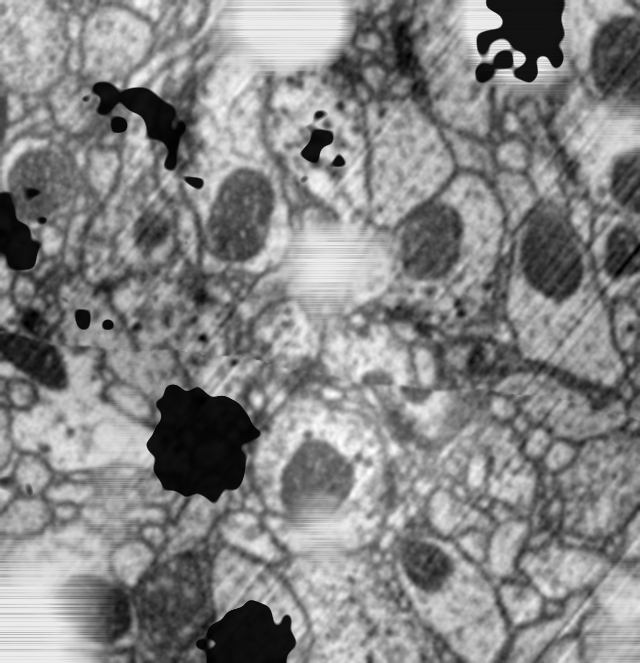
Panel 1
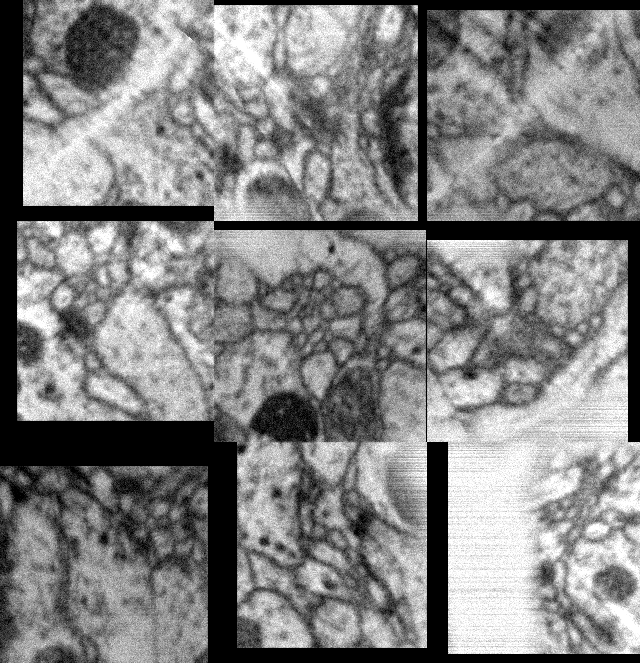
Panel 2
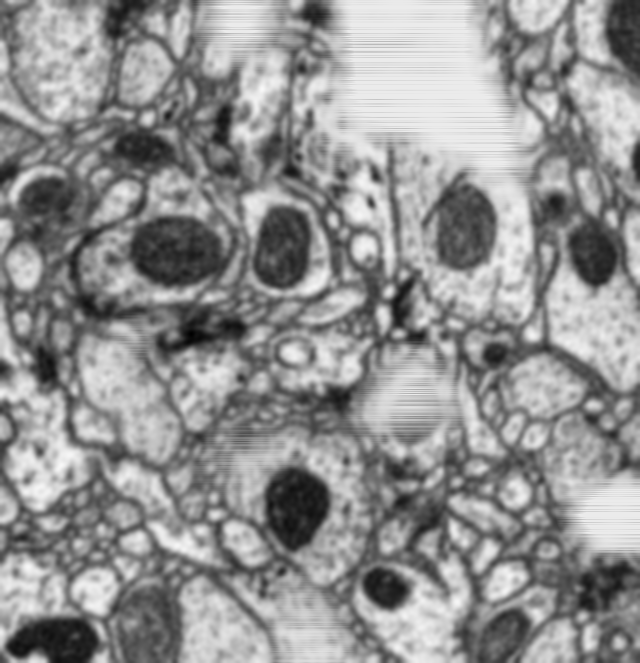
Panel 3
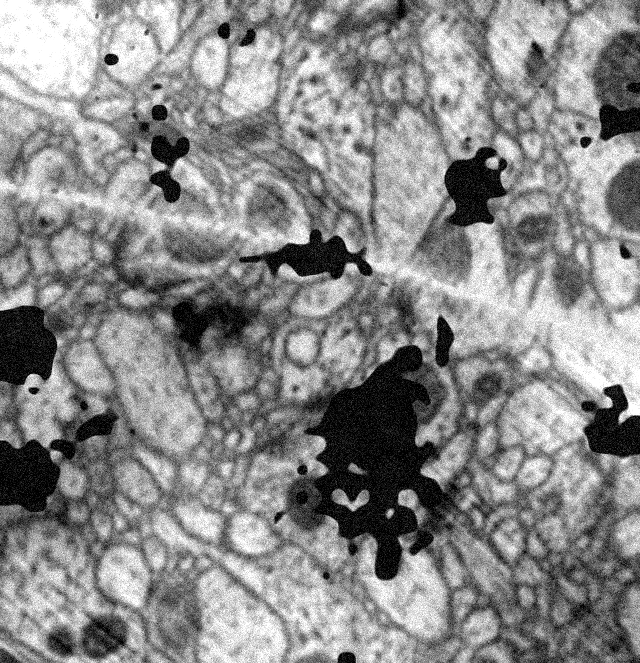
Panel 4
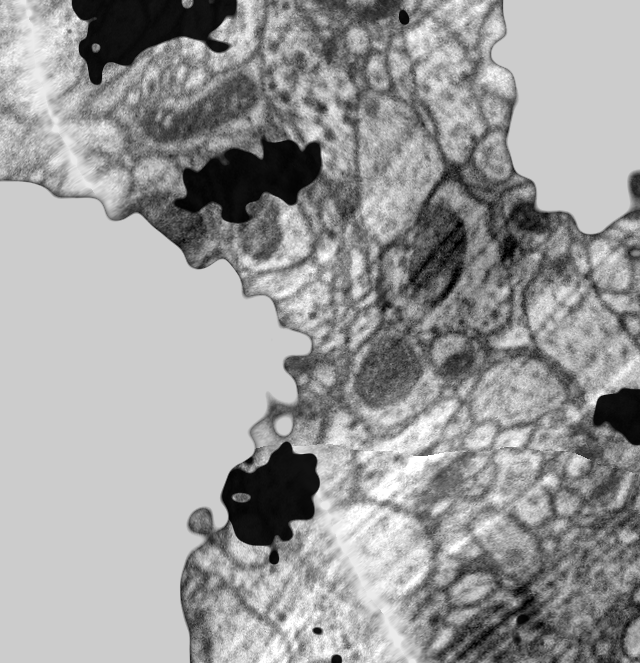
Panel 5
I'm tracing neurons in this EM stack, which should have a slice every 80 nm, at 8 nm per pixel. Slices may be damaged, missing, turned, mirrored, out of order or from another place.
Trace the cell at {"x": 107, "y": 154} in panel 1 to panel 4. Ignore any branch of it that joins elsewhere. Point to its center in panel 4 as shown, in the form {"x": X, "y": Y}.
{"x": 128, "y": 181}

